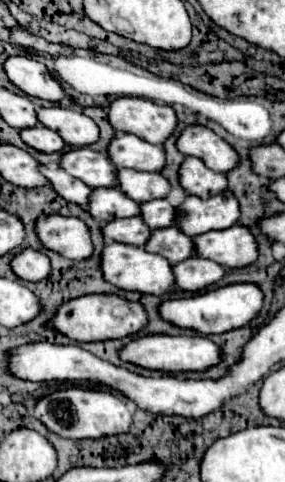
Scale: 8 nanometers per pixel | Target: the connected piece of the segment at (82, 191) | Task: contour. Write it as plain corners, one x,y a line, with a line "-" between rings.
39,166
39,172
49,180
49,184
53,186
53,190
65,198
67,202
75,202
79,206
87,206
87,198
89,198
89,192
91,188
87,188
81,180
65,174
65,170
61,168
47,168
47,166

